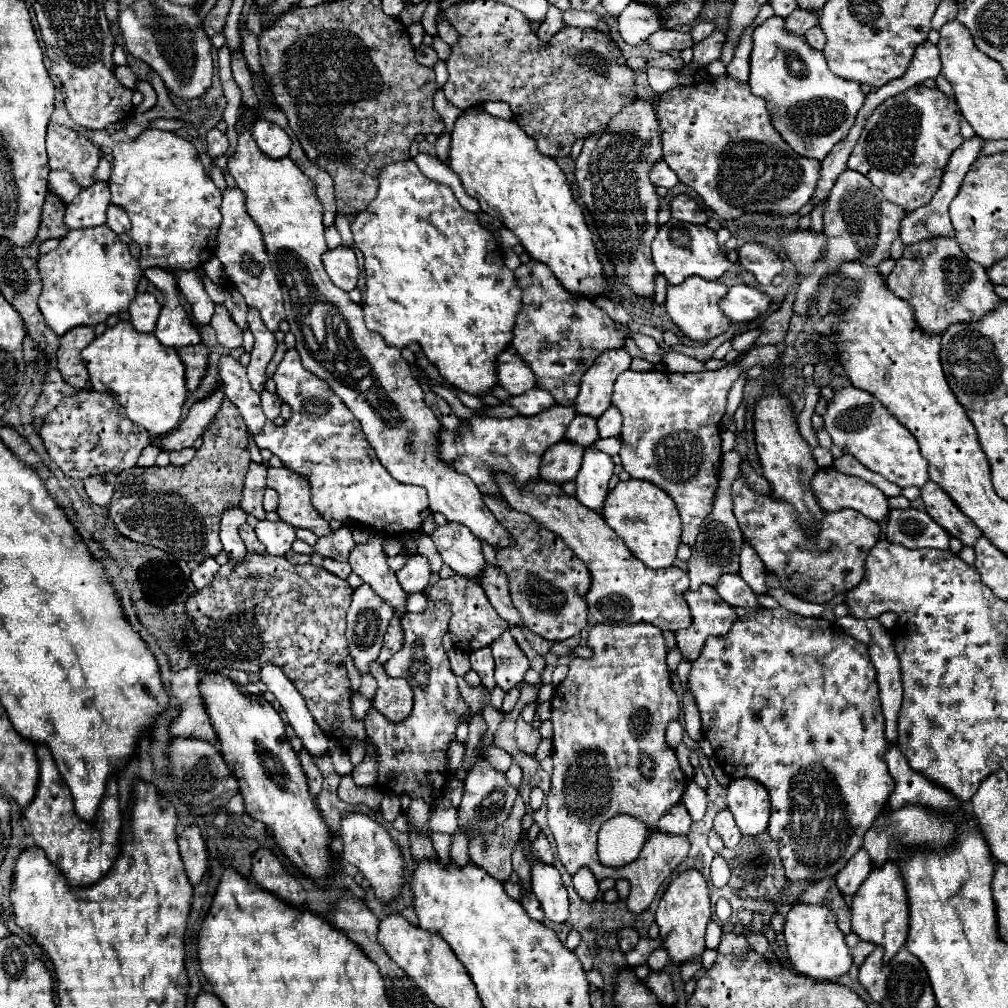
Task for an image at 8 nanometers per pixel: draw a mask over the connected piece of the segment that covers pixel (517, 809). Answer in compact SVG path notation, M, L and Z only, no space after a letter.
M521 794L513 804L513 810L503 826L499 826L491 834L473 834L469 842L469 856L471 862L479 862L493 878L507 882L513 866L511 866L511 852L515 844L521 840L521 818L525 814L525 802Z

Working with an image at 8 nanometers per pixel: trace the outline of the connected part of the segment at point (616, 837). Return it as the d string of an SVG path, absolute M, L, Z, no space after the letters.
M613 816L599 830L599 860L605 866L625 866L637 858L643 848L647 828L631 816Z

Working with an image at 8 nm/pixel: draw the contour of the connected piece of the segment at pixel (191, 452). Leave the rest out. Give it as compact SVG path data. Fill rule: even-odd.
M185 448L185 450L173 450L171 454L171 464L173 466L185 466L193 456L195 456L195 448Z

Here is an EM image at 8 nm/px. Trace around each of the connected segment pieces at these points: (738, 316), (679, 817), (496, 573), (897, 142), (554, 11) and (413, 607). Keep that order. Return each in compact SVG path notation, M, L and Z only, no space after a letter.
M737 284L729 288L727 296L719 302L719 308L731 320L731 324L739 324L739 322L751 322L753 318L763 314L769 308L769 302L771 298L763 290Z
M677 802L677 804L673 804L673 806L667 810L667 814L659 820L657 830L685 836L685 834L689 832L689 826L691 826L691 816L689 816L685 804L683 804L683 802Z
M485 564L485 574L481 574L479 584L483 586L489 602L493 604L493 608L499 612L501 618L505 618L509 624L517 624L517 626L523 624L523 618L513 608L513 602L511 602L511 596L509 596L507 576L499 568Z
M915 86L909 88L895 98L889 98L883 102L875 114L867 120L867 126L853 148L847 168L861 172L867 176L881 192L887 202L893 202L901 206L905 212L913 212L919 206L925 206L933 194L937 192L943 176L943 168L949 162L949 156L953 150L957 150L963 142L963 136L959 134L959 112L957 104L951 102L941 90L927 88L927 86Z
M549 4L549 10L547 10L547 16L545 16L545 22L539 26L539 38L541 40L549 40L555 32L559 32L563 26L563 10L559 10L557 6Z
M417 592L417 594L407 594L407 602L405 602L405 608L407 612L419 612L427 606L427 598L425 598L425 592Z

